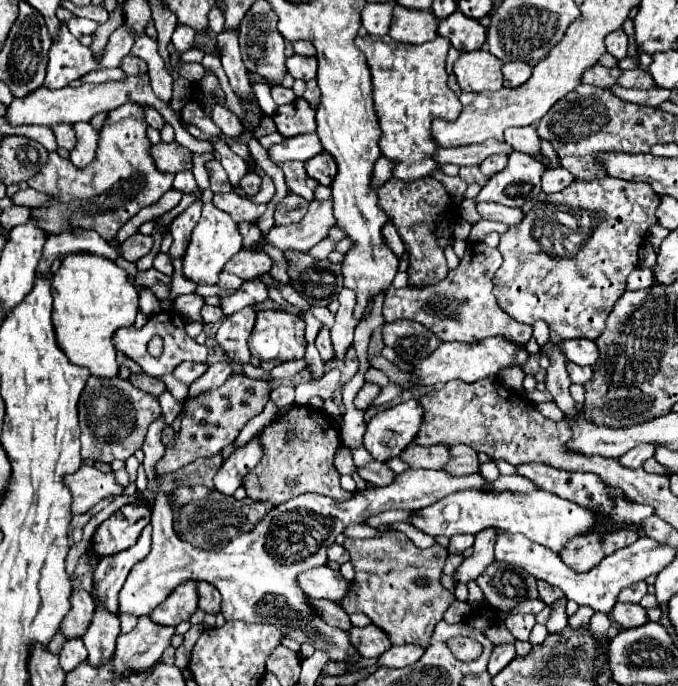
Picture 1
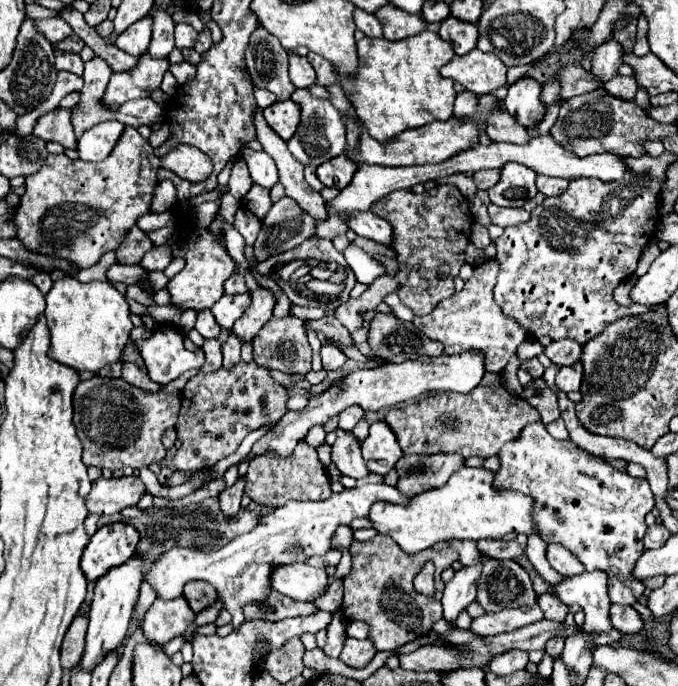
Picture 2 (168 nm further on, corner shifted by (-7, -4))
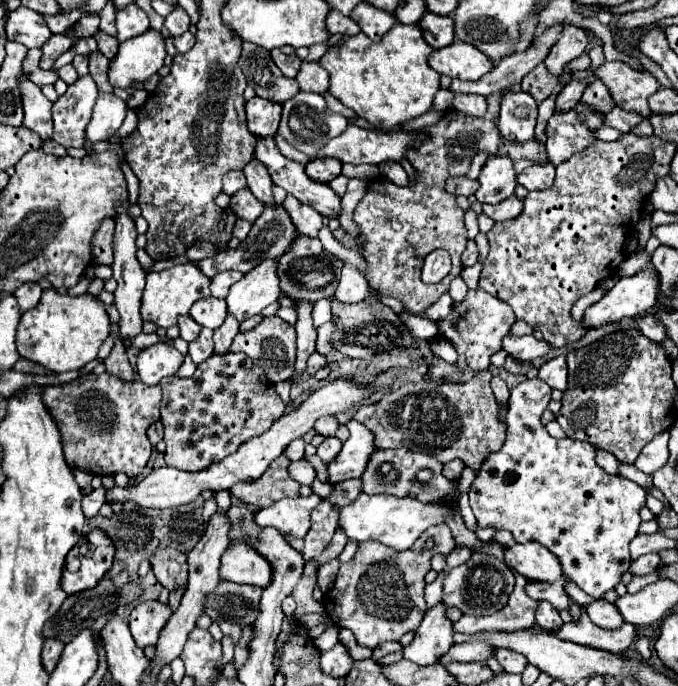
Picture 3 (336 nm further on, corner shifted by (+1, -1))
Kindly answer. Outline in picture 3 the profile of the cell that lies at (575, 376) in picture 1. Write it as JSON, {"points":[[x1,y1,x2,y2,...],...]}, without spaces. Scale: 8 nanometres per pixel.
{"points":[[556,356,552,360,548,360,546,364,540,366,538,370,538,378,544,380,550,388,558,388,558,390,566,390,566,378,568,378,568,370,566,370,566,358,564,356]]}

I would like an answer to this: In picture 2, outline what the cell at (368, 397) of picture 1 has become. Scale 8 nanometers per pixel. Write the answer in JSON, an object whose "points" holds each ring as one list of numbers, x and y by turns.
{"points":[[356,407,344,409,344,411,338,415,338,429,342,429,342,431,352,431,354,425,362,419,362,415,364,415,362,409,356,409]]}

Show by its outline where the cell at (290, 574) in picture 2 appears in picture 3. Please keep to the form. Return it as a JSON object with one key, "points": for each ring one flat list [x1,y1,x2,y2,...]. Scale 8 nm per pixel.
{"points":[[230,546,222,556,220,578,262,588,268,586,268,582,272,582,272,568,268,560,254,548]]}

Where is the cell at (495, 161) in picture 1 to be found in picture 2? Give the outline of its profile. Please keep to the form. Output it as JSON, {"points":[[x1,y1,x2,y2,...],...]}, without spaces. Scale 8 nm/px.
{"points":[[482,169,482,171,476,171,476,173,472,175,472,179,474,179,474,183,476,183,478,189,488,191,488,189,494,187,496,181,500,179,500,169]]}

